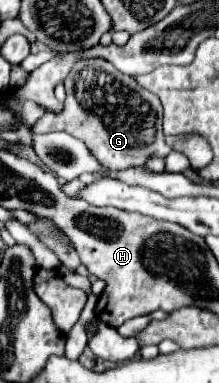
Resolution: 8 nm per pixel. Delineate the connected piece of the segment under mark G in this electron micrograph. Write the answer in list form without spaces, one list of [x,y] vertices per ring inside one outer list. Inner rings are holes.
[[[104,59],[76,61],[66,81],[64,111],[60,115],[46,113],[34,125],[36,133],[66,131],[84,141],[88,151],[104,169],[124,171],[140,167],[148,157],[166,157],[172,147],[166,145],[162,133],[162,103],[158,97],[138,85],[130,75],[120,73]]]

